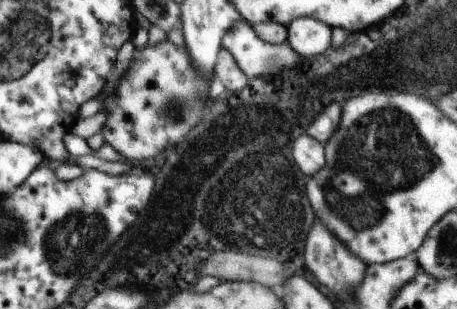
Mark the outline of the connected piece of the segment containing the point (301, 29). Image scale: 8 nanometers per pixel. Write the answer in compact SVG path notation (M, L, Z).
M296 18L287 31L287 43L301 57L314 58L331 47L333 28L315 18Z

